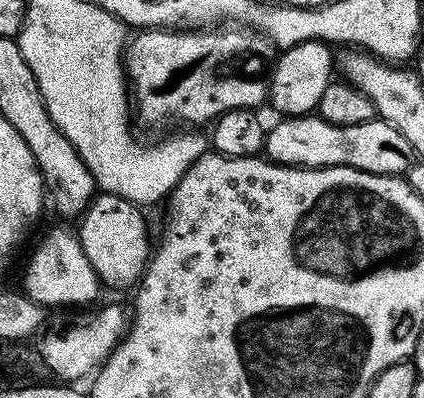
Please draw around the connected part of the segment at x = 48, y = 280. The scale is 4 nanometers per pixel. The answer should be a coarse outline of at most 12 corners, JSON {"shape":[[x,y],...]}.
{"shape":[[53,229],[25,265],[25,296],[85,305],[103,289],[78,234]]}

